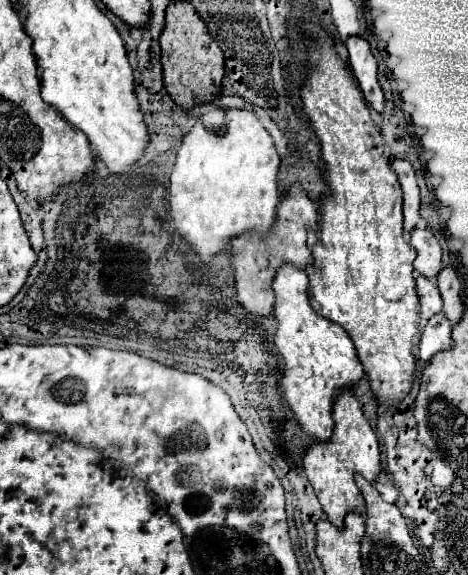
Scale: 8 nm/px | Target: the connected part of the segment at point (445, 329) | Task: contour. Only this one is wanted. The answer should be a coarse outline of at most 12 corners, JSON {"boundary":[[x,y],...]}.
{"boundary":[[444,312],[428,320],[420,340],[420,360],[450,348],[452,326]]}

